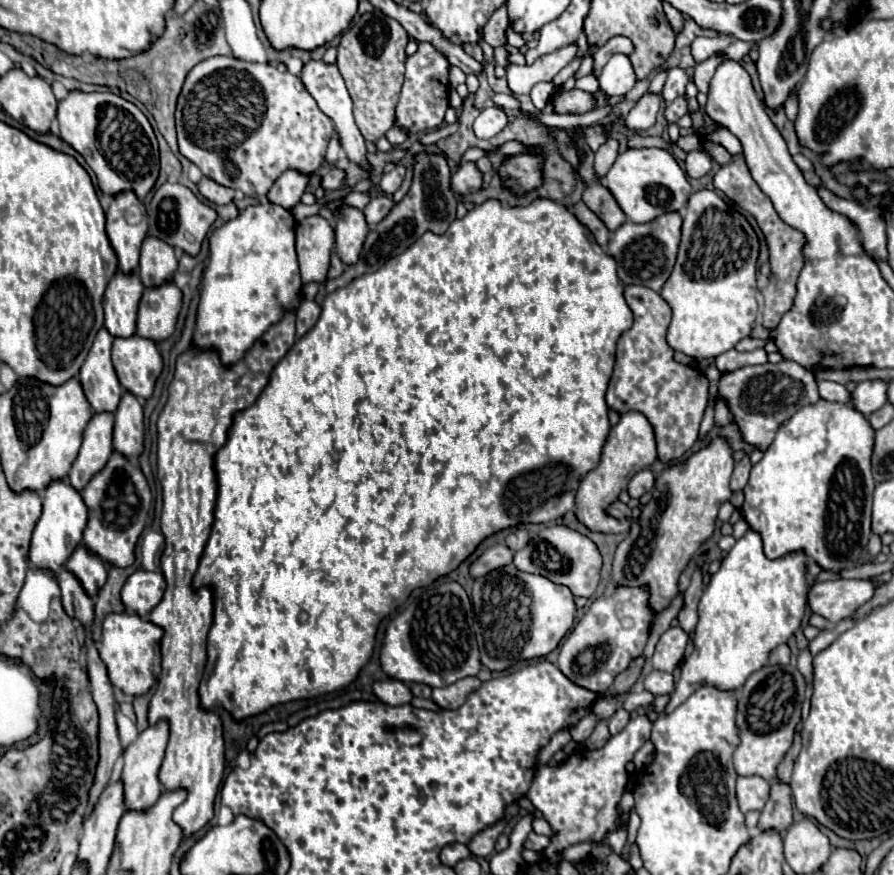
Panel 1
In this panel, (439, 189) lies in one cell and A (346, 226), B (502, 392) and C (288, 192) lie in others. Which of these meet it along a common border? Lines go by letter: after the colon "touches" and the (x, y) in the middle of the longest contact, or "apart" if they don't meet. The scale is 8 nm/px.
A: touches (361, 249)
B: touches (395, 256)
C: apart

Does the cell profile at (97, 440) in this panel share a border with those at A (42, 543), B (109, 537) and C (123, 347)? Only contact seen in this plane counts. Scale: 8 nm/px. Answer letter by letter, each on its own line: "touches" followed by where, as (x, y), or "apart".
A: touches (72, 485)
B: touches (98, 471)
C: apart

